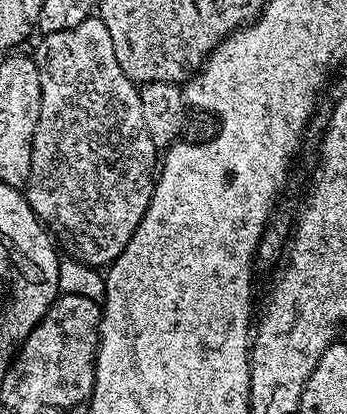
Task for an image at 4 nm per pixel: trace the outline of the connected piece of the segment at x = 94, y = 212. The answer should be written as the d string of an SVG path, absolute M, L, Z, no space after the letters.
M92 16L84 20L84 24L76 24L76 28L68 28L68 32L52 32L41 39L36 61L40 72L40 120L36 120L36 132L32 140L32 172L30 180L24 187L24 193L35 214L43 223L55 222L63 226L70 234L75 234L74 246L77 257L95 268L109 267L128 248L128 240L136 232L144 212L154 195L156 171L160 166L159 147L152 144L152 136L148 136L148 127L144 125L144 112L140 108L139 87L128 76L124 76L124 68L120 68L120 60L116 60L116 51L112 48L112 36L108 28L104 28L101 18Z

